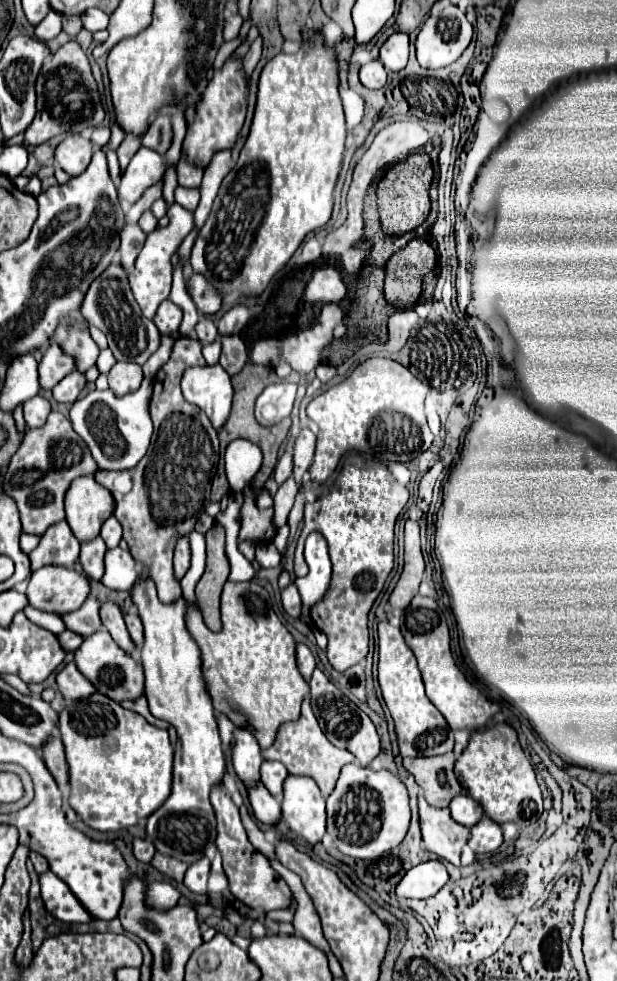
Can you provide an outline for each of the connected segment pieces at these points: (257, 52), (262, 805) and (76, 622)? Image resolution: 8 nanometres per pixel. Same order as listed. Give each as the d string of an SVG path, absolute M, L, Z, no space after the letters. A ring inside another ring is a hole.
M256 36L256 40L250 44L250 48L248 48L248 52L246 52L246 64L244 64L244 70L250 74L252 70L254 70L254 66L258 64L258 60L260 60L260 56L262 56L262 44L264 44L264 40L262 40L262 36Z
M262 780L254 784L254 788L246 788L248 798L254 810L254 816L266 824L272 824L280 816L280 800L276 796L270 796L270 792L262 786Z
M88 598L78 610L64 614L64 624L68 630L78 632L82 636L90 636L96 630L100 630L102 622L100 622L100 600L98 598Z

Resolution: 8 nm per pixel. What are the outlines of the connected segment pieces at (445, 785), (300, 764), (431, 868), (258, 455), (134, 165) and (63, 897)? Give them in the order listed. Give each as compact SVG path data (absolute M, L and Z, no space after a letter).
M452 752L432 758L404 758L404 766L414 774L430 806L446 808L456 794L466 794L454 776Z
M306 698L304 704L302 704L302 716L296 722L282 724L282 728L278 730L276 742L268 750L264 750L262 756L266 760L282 762L288 768L290 774L302 774L302 776L314 778L325 799L334 788L334 782L336 782L336 778L340 774L340 768L344 764L354 762L354 756L350 752L340 750L334 744L330 744L330 740L326 740L326 734L318 726L318 720L316 720L316 716L314 716L314 712L310 708L310 698Z
M426 860L406 872L396 886L398 898L430 898L448 882L448 872L440 860Z
M232 440L226 448L226 476L232 492L242 492L262 466L262 450L250 440Z
M140 148L130 160L118 186L118 198L124 206L134 204L150 186L164 176L164 156Z
M46 872L40 876L40 886L42 886L42 900L46 910L62 920L62 922L78 922L78 924L86 924L92 922L94 918L90 918L90 914L86 912L86 908L82 906L82 902L70 892L70 888L54 874L54 872Z

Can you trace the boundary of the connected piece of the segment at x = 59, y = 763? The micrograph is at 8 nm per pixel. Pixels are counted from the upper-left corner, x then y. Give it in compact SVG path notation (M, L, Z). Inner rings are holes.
M52 736L50 742L42 750L44 750L44 756L46 756L46 766L48 766L50 774L54 776L56 784L62 790L68 790L70 788L70 782L68 782L68 764L66 764L62 740L58 736Z

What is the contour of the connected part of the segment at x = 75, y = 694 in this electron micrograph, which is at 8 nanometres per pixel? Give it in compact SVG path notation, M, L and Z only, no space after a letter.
M70 662L56 676L56 684L58 684L58 690L62 692L62 696L70 698L70 700L80 700L80 698L92 696L96 692L94 684L90 684L90 680L86 680L86 676L82 676L82 672L78 672L74 662Z

